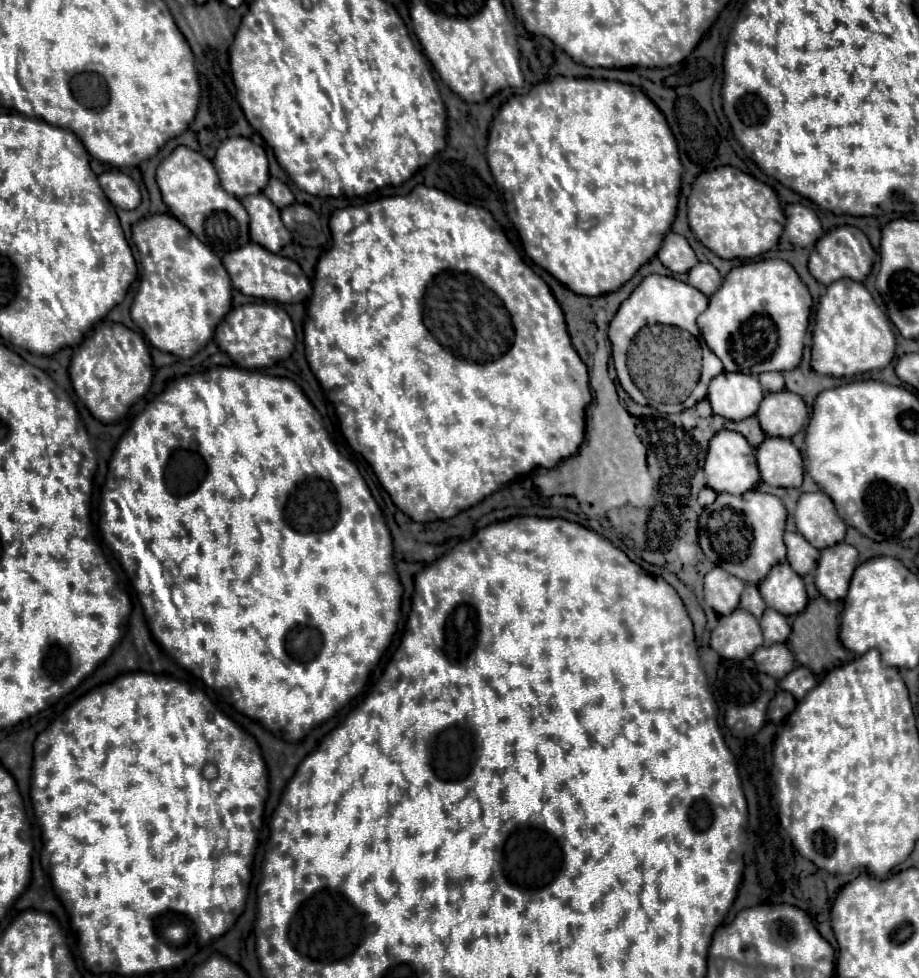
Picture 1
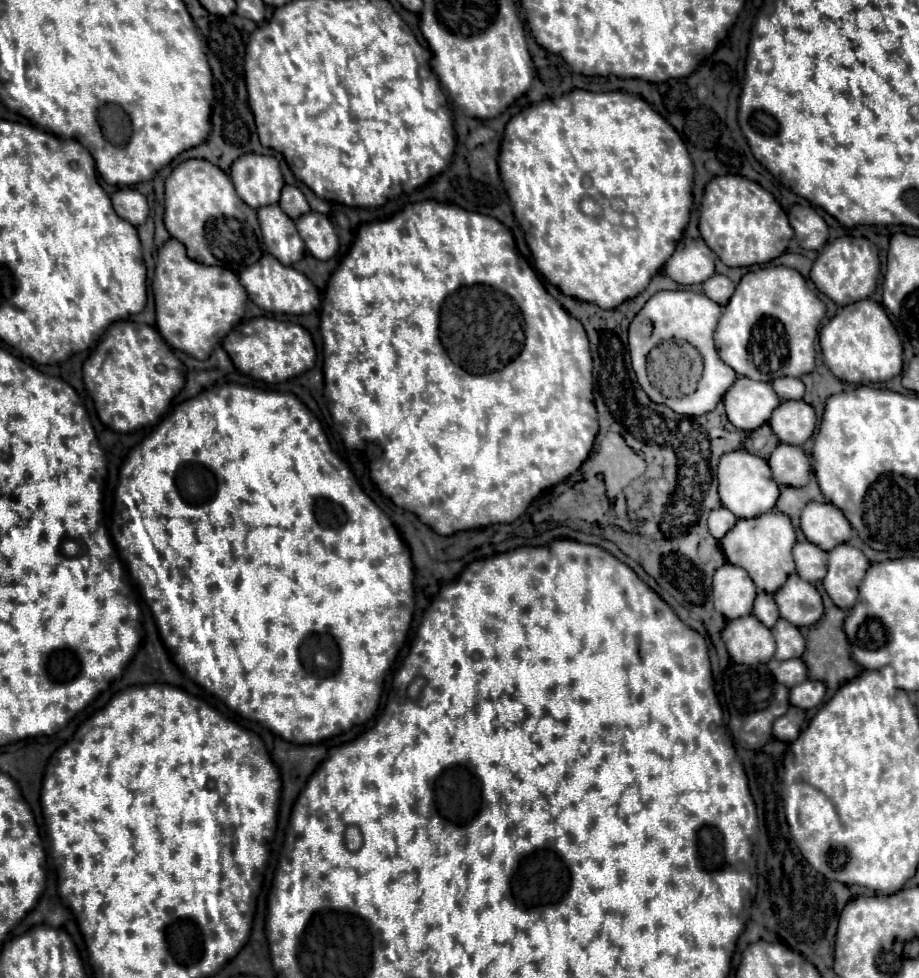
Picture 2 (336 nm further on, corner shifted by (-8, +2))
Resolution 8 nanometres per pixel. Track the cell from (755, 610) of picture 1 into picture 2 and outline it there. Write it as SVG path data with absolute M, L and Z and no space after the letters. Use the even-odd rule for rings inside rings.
M758 592L756 600L754 600L754 616L768 628L772 628L772 624L776 624L776 620L780 616L778 616L778 608L776 608L772 594Z

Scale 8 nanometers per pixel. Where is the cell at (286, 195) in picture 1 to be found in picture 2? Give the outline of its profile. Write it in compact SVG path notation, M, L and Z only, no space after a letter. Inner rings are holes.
M284 186L282 198L280 198L280 208L292 218L298 220L304 212L310 212L310 206L304 198L304 194L296 186Z

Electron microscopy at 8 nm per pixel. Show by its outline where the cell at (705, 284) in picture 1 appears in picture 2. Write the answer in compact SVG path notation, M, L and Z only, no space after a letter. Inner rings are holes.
M714 274L712 278L708 278L708 280L702 284L702 288L704 288L704 294L706 294L710 300L714 300L716 304L720 304L720 306L724 306L724 304L730 300L732 292L736 290L734 282L732 282L730 278L722 276L722 274Z

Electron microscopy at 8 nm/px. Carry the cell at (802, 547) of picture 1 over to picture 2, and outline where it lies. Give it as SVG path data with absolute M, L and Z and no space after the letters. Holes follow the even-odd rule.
M798 542L792 550L794 554L794 564L796 564L796 572L802 580L808 582L816 582L824 578L826 572L826 564L828 564L828 554L820 548L816 548L812 542Z

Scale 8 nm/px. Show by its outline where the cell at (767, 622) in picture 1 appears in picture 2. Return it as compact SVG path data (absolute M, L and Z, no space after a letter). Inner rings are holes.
M778 620L776 626L772 628L772 636L776 640L776 660L790 660L790 658L800 658L804 652L804 638L800 630L786 620Z

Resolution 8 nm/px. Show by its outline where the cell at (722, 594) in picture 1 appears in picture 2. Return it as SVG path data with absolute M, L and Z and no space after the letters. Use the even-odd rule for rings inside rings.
M724 564L716 570L712 580L714 608L728 620L752 614L752 602L756 598L756 588L752 578L744 568L734 564Z

